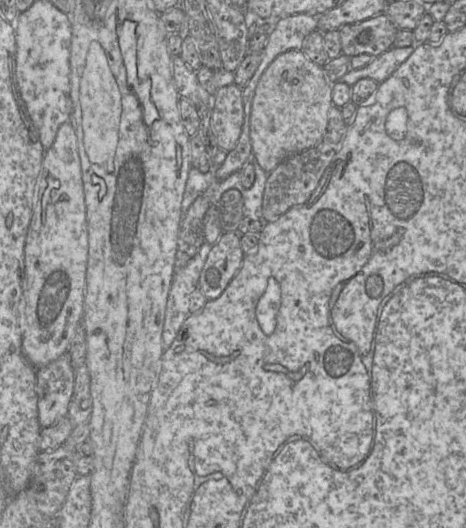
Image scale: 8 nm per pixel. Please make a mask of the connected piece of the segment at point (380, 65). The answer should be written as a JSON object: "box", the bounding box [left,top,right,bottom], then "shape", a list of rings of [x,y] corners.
{"box":[338,45,414,87],"shape":[[[414,45],[404,48],[392,47],[386,52],[374,57],[366,66],[360,69],[350,69],[338,81],[342,81],[352,87],[360,79],[370,78],[380,84],[391,76],[414,50]]]}

